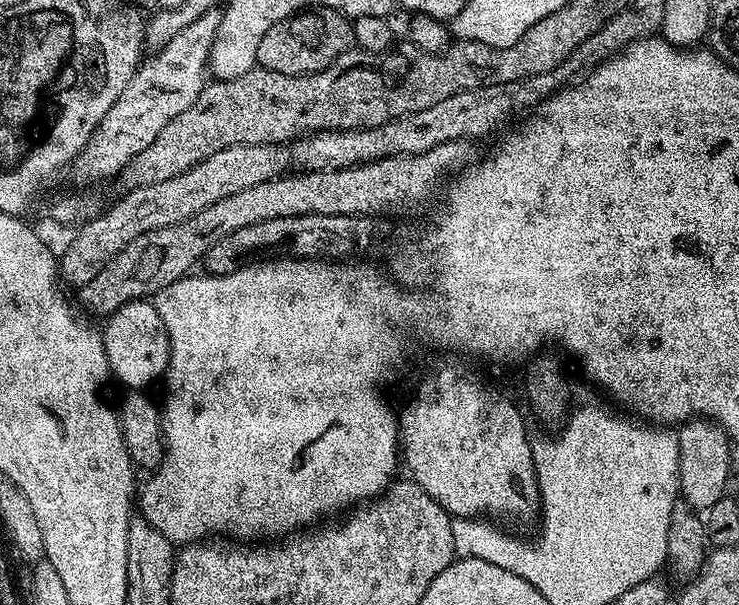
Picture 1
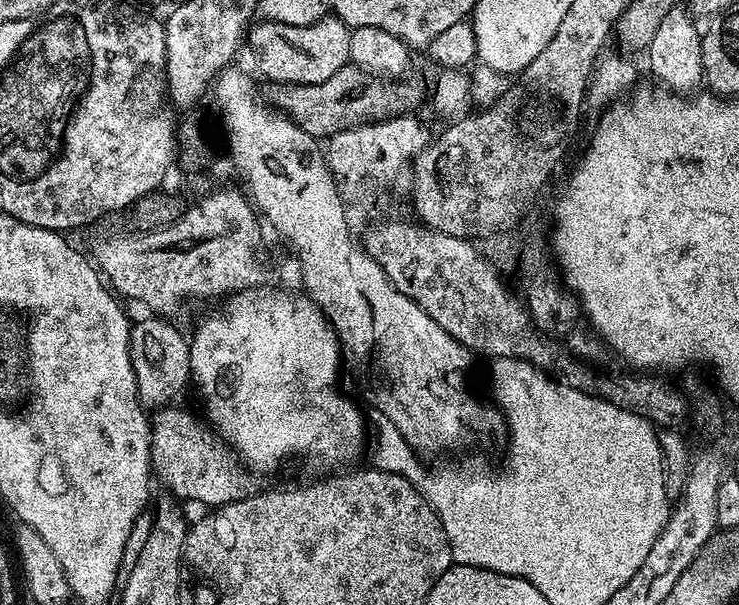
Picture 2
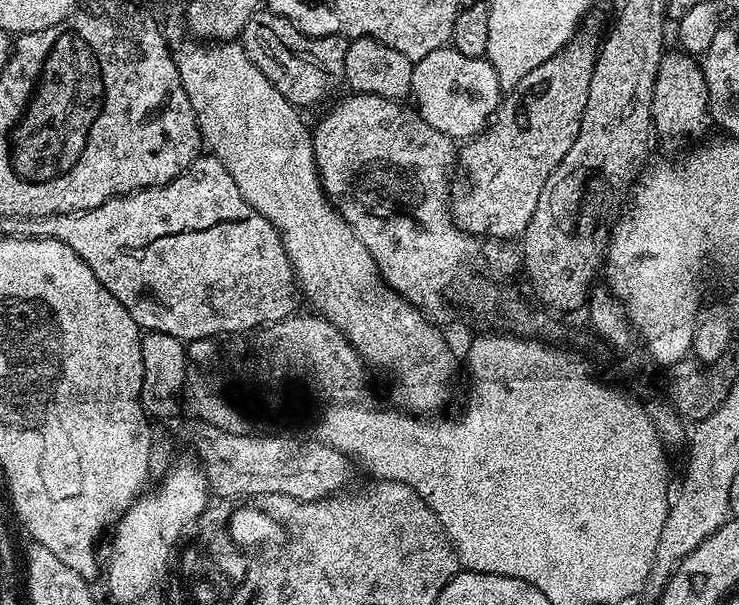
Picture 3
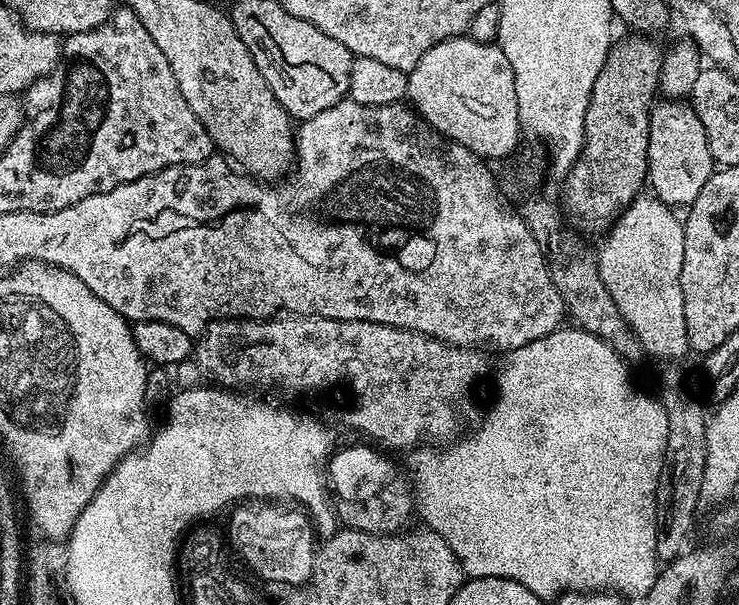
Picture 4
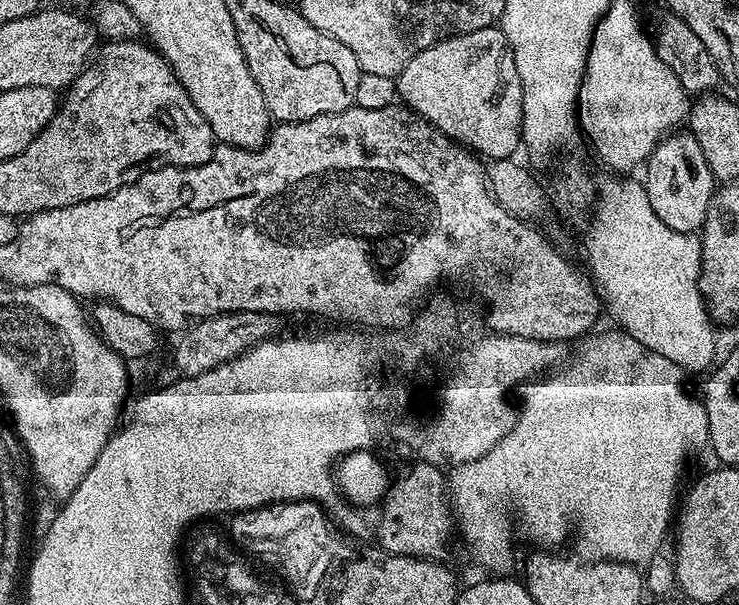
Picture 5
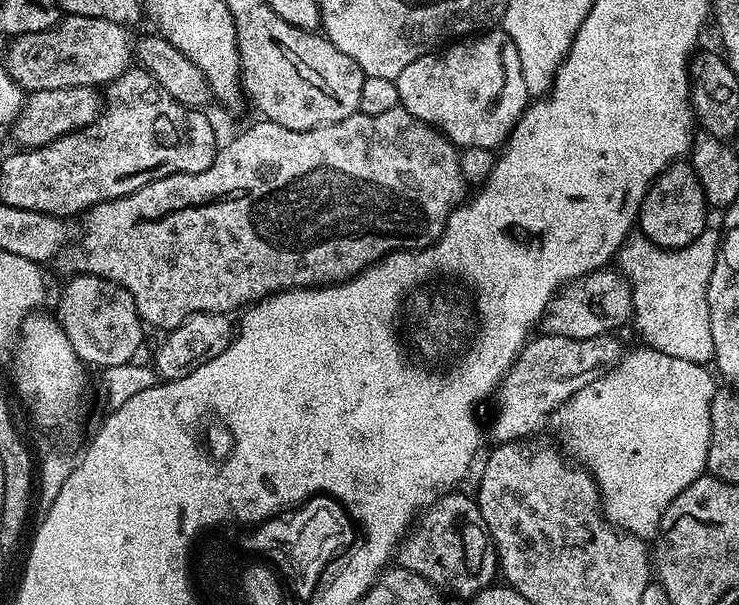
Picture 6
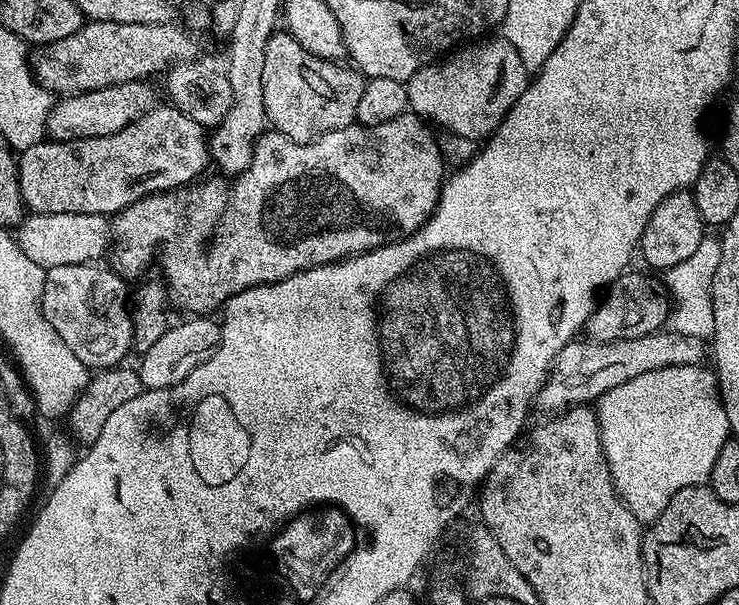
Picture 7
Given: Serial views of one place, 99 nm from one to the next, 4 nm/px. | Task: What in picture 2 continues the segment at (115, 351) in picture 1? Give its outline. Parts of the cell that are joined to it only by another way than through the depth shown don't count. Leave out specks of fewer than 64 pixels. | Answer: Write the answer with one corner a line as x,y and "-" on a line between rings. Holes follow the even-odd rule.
148,318
152,320
140,320
131,325
132,333
130,334
130,362
134,366
134,378
136,379
136,385
138,386
138,394
140,395
140,402
144,405
145,409
148,410
157,410
164,407
165,405
171,405
173,401
176,400
175,396
183,390
184,387
189,387
190,384
190,373
188,370
188,346
189,341
186,339
186,336
183,336
178,329
172,325
172,322
169,322
164,318

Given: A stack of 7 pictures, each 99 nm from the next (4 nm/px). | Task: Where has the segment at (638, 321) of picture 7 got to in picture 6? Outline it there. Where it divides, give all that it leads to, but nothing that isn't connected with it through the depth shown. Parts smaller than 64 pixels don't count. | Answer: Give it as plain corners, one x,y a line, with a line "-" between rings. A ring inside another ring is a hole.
601,270
573,280
552,301
543,321
545,333
566,338
594,338
615,333
633,319
632,287
619,271

